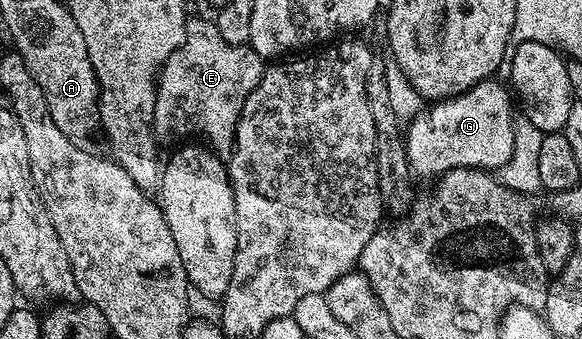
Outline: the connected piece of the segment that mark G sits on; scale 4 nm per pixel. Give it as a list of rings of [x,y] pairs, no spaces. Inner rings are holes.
[[[490,78],[481,80],[458,96],[430,103],[408,121],[404,133],[410,169],[417,174],[440,174],[452,168],[500,170],[513,153],[513,102],[510,89],[505,89],[497,78]]]

